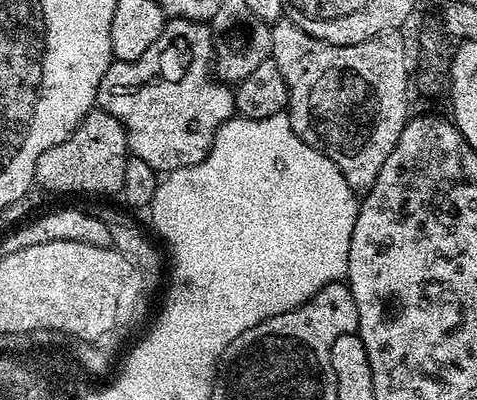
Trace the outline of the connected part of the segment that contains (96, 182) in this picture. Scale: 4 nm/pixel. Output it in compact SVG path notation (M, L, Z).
M94 108L69 138L38 156L34 182L41 191L53 190L56 194L119 195L124 188L129 156L128 134L124 126L110 116L110 112Z

